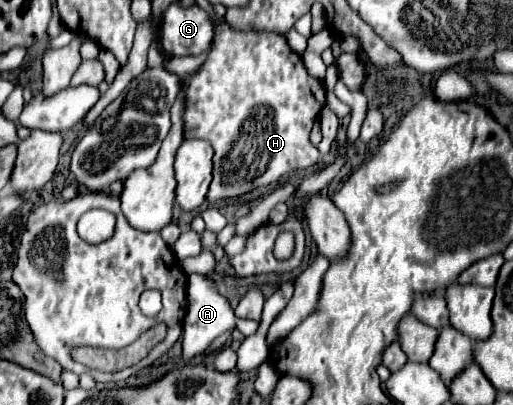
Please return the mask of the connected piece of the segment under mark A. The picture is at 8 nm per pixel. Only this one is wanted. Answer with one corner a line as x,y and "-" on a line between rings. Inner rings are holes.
191,273
187,277
187,317
183,321
183,343
181,343
181,359
183,363
191,363
195,355
199,355
215,337
225,333
227,329
236,328
244,337
254,334
259,323
248,319
235,319
233,309
229,301
219,295
215,281
211,281
207,275

